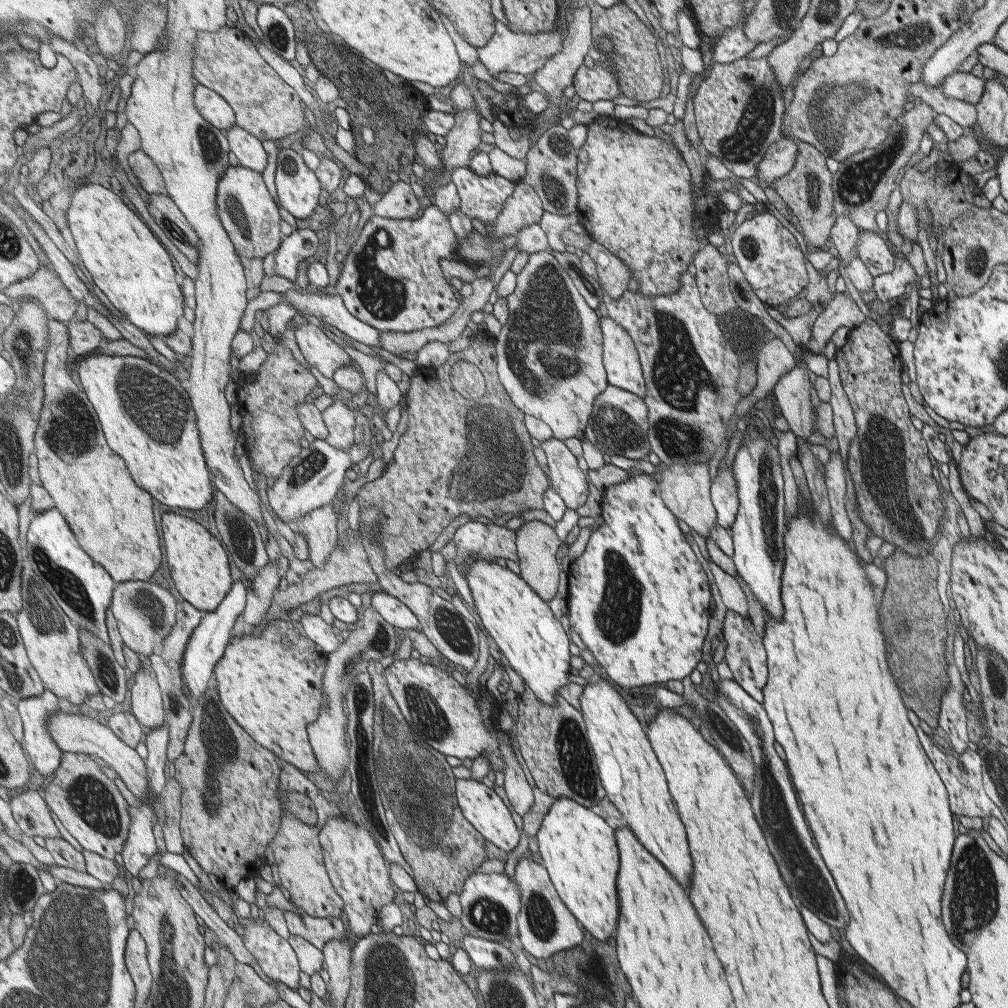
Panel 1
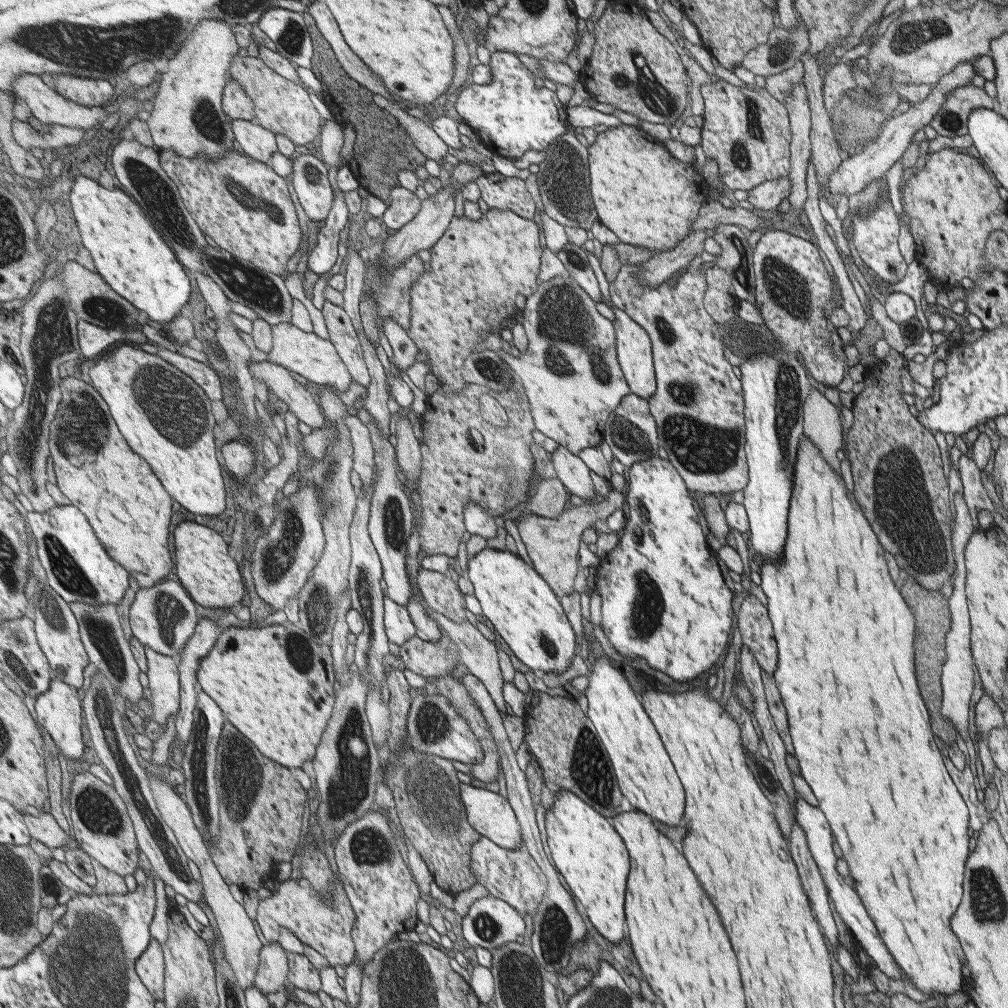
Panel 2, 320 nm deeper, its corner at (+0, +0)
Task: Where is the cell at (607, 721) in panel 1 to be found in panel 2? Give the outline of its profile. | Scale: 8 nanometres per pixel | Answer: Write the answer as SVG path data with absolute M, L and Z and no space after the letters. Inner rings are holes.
M596 660L587 678L588 686L583 694L586 698L586 715L602 741L607 758L611 760L621 794L635 810L663 824L677 824L683 814L683 788L650 718L635 698L635 692L629 688L623 674L609 666L607 660Z

